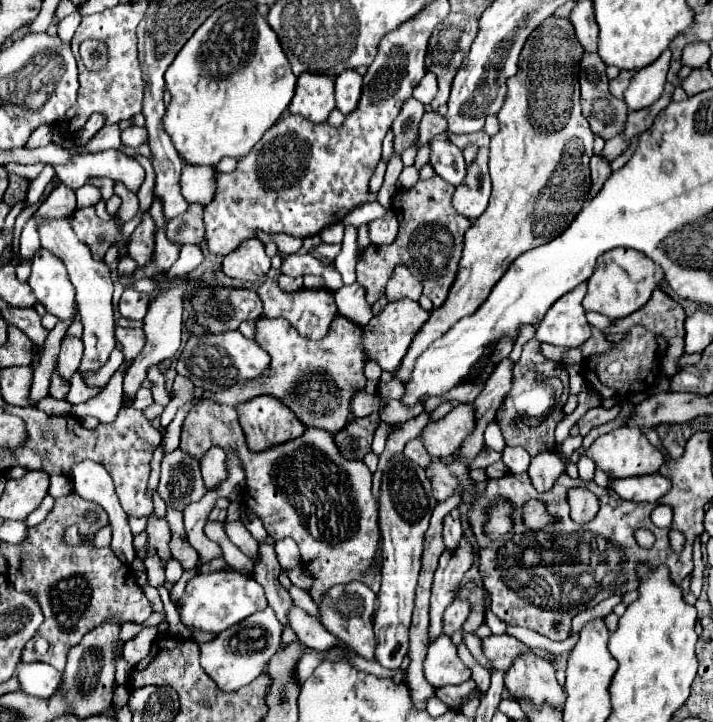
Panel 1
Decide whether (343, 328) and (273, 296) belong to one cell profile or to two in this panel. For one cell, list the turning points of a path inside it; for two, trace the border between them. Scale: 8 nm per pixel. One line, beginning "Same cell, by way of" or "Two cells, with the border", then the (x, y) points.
Two cells, with the border (263, 316), (270, 319), (287, 319), (303, 338), (320, 340), (328, 334), (330, 325), (334, 322), (334, 317), (339, 314)

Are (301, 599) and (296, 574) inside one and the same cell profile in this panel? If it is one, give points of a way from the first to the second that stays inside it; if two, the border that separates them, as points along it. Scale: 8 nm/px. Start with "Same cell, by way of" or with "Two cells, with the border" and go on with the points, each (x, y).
Two cells, with the border (293, 584), (296, 587), (299, 587), (300, 589), (308, 590)

